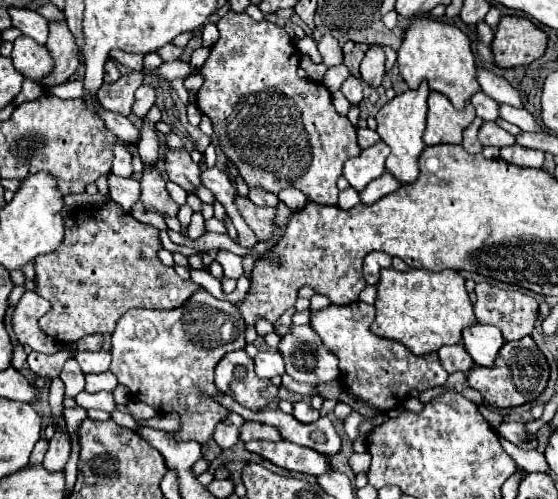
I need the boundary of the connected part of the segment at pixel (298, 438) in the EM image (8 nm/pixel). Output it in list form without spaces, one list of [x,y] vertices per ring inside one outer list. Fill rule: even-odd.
[[[230,395],[214,397],[214,401],[218,401],[228,411],[238,413],[246,421],[272,425],[278,429],[282,439],[292,441],[296,445],[310,447],[310,449],[314,449],[326,457],[332,457],[342,449],[342,439],[336,433],[334,423],[327,416],[321,416],[316,422],[306,425],[306,423],[300,423],[298,419],[294,419],[290,413],[282,413],[280,409],[262,409],[262,411],[246,409],[240,403],[236,403]]]

